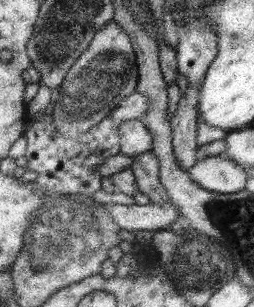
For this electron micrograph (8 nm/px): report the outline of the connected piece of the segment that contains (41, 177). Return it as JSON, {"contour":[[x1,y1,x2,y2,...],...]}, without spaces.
{"contour":[[135,91,119,102,119,105,107,114,103,121,89,128,85,134,75,138,67,138,55,132,51,114,44,114,23,135,25,137,25,159,27,169,35,171,35,180,30,181,39,195,76,194,83,197,91,195,100,189,101,174,97,167,112,155,120,153,119,133,117,126,127,120,142,119,147,112,147,97]]}

